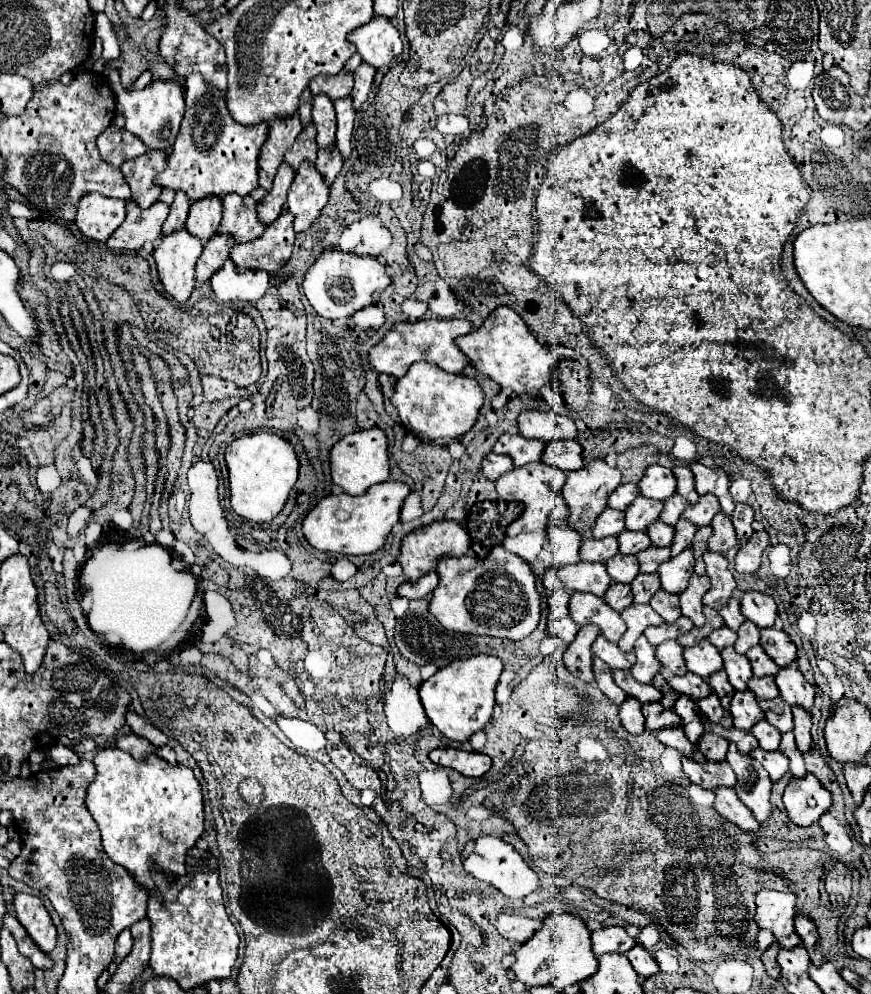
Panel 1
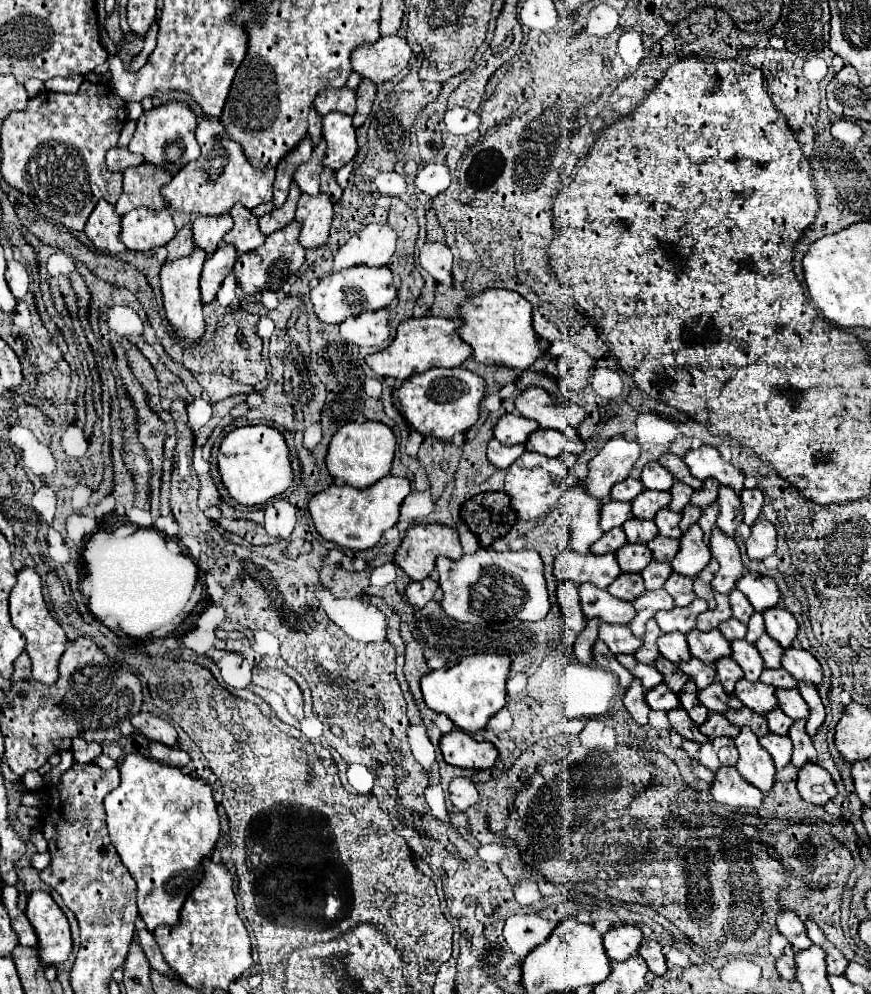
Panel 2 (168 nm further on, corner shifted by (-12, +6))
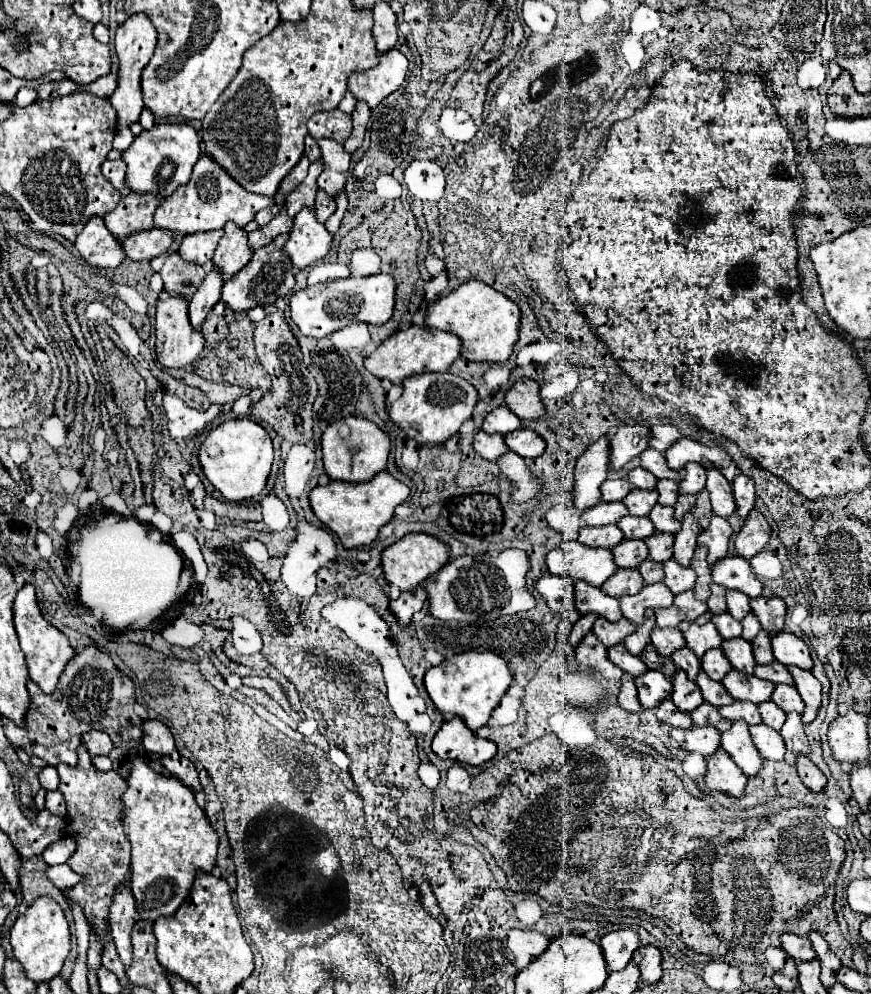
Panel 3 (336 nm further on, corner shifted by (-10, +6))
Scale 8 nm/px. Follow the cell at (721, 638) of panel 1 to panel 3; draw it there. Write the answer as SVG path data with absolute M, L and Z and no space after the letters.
M729 612L711 618L711 622L717 626L719 634L721 634L725 640L727 640L727 638L737 638L737 636L741 636L741 622L737 622Z

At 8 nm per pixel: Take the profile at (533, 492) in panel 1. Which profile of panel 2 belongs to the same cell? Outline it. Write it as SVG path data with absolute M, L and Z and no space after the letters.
M523 452L509 468L505 476L505 494L511 498L511 508L521 520L537 520L549 510L553 510L555 502L579 480L577 476L569 474L567 464L561 458L547 458L535 452Z

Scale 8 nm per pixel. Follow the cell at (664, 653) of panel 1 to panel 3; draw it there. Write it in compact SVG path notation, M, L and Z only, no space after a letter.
M653 628L651 642L661 656L671 656L675 650L685 646L685 638L679 628Z

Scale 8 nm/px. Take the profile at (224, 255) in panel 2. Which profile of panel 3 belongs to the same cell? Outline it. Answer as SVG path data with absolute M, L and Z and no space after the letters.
M211 270L207 274L207 278L201 282L201 286L197 288L197 292L189 300L189 320L191 320L191 326L199 328L203 324L207 312L221 298L221 286L223 286L223 278L219 278L219 274L215 274L215 270Z

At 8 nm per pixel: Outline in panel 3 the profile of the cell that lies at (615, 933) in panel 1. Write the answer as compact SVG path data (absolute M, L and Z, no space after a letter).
M631 928L609 932L599 940L599 944L609 970L623 970L629 964L633 952L641 946L637 932Z

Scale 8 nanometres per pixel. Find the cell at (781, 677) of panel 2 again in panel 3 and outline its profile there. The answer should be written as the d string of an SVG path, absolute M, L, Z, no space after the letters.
M771 662L767 666L755 666L755 676L761 680L769 680L773 684L793 684L789 670L779 662Z

